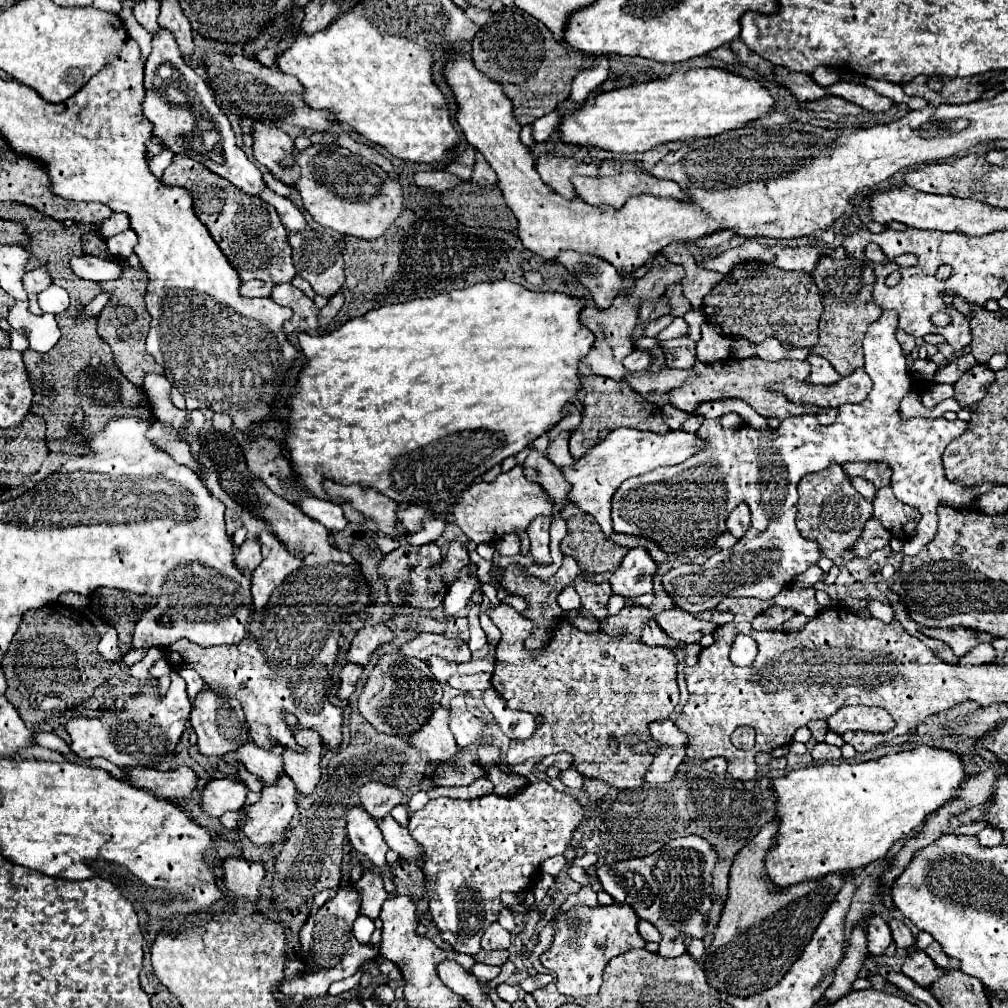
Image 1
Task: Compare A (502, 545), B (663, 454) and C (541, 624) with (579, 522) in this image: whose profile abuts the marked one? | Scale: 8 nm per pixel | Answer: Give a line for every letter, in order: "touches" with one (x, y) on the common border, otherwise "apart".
A: apart
B: touches (598, 523)
C: touches (576, 561)

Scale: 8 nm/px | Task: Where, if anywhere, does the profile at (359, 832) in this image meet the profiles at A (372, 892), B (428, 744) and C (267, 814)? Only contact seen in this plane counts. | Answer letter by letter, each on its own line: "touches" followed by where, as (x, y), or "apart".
A: touches (382, 881)
B: apart
C: apart

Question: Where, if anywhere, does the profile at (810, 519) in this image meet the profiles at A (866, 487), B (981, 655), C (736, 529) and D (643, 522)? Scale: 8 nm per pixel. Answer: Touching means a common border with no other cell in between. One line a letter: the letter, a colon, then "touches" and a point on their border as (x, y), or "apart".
A: touches (857, 490)
B: apart
C: apart
D: touches (798, 500)

